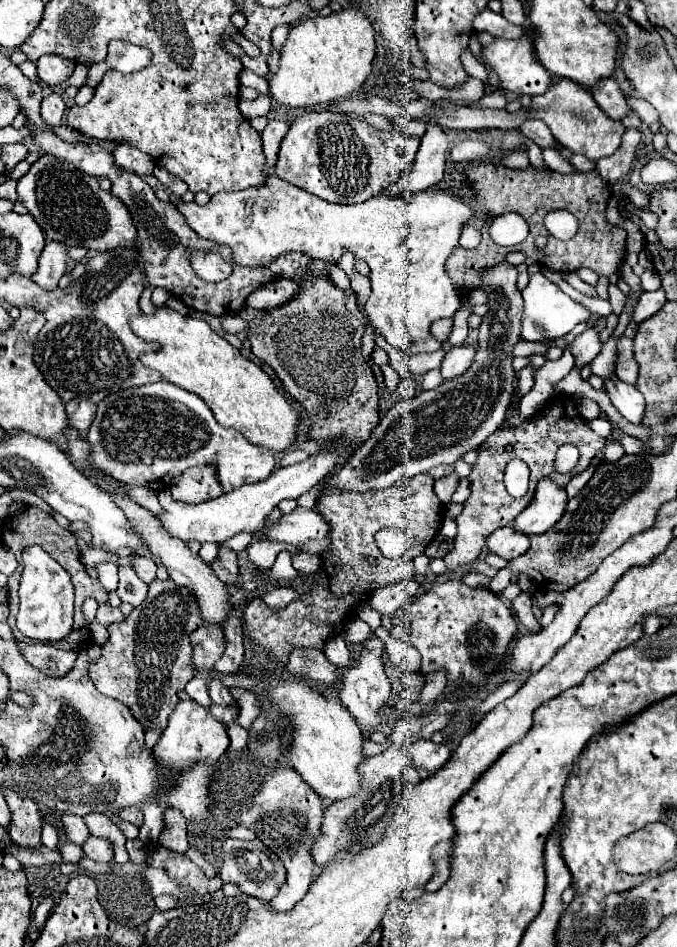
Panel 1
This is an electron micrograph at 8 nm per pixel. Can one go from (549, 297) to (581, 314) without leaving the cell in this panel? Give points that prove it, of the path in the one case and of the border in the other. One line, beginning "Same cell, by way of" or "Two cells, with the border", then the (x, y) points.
Same cell, by way of (560, 313)

